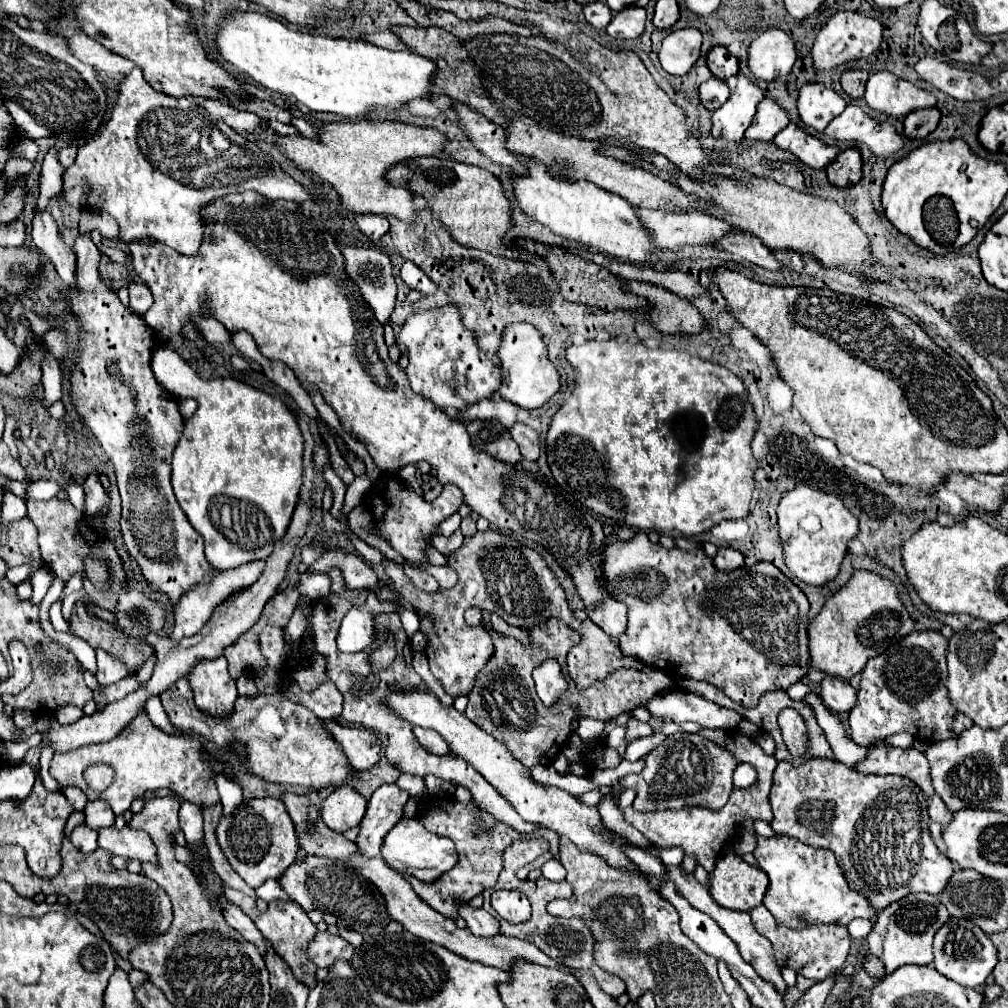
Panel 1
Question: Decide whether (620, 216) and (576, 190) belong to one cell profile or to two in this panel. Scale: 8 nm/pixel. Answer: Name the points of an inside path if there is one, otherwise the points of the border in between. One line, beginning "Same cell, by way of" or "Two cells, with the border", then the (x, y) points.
Same cell, by way of (598, 199)

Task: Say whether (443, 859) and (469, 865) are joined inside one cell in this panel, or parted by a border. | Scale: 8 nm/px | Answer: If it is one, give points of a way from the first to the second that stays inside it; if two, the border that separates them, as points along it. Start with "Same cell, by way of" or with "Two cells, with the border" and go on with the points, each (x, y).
Two cells, with the border (404, 874), (414, 877), (415, 881), (422, 884), (433, 884), (445, 873), (448, 873), (459, 860), (458, 851), (451, 839), (431, 833), (416, 818)

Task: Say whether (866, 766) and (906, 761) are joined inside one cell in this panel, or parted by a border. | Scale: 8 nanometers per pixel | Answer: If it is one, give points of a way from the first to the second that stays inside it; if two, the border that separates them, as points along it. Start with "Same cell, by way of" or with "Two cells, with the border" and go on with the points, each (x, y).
Same cell, by way of (903, 766)

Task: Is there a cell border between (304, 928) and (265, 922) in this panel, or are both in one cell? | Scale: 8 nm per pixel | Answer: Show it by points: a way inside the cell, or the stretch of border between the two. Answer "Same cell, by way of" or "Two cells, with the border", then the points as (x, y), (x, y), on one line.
Same cell, by way of (307, 931), (295, 940)

